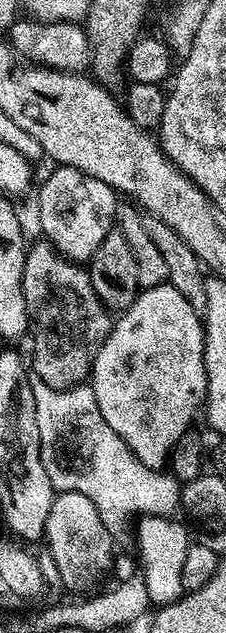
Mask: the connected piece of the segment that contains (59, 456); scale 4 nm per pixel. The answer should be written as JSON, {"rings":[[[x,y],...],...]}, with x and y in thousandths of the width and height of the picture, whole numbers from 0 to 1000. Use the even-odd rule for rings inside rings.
{"rings":[[[190,603],[146,605],[150,648],[168,654],[168,692],[186,736],[204,736],[204,749],[221,754],[235,773],[252,779],[345,776],[398,787],[434,803],[451,825],[500,844],[527,844],[549,826],[580,815],[739,815],[801,801],[801,763],[774,750],[739,752],[739,744],[655,739],[611,730],[602,719],[487,679],[469,660],[434,648],[434,635],[416,629],[416,616],[385,607],[341,607],[332,613],[230,613]]]}

